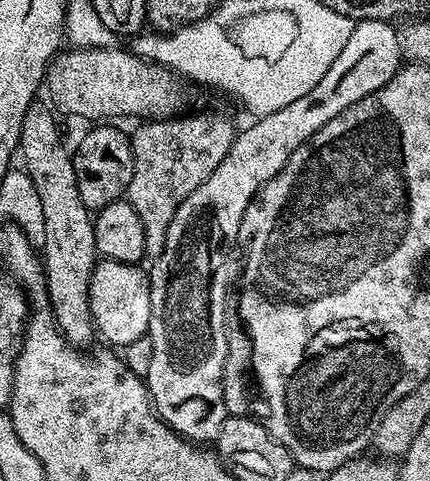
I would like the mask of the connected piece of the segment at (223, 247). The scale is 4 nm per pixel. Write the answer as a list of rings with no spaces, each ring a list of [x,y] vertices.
[[[379,18],[358,21],[347,44],[343,44],[343,52],[335,56],[335,64],[323,72],[323,80],[319,80],[319,84],[315,84],[307,96],[299,96],[299,100],[287,104],[287,108],[279,108],[279,112],[271,112],[271,116],[253,120],[242,134],[240,131],[234,137],[227,156],[223,156],[223,161],[219,163],[219,168],[215,168],[215,172],[211,172],[211,176],[207,176],[207,180],[203,180],[203,184],[199,184],[199,188],[195,188],[195,192],[191,192],[191,196],[179,204],[175,220],[171,220],[171,228],[167,228],[167,244],[152,263],[153,270],[148,271],[151,320],[147,336],[151,340],[151,368],[147,375],[147,385],[158,418],[174,433],[183,435],[190,442],[216,443],[227,417],[227,403],[222,386],[228,352],[225,301],[229,298],[229,285],[232,282],[234,285],[235,282],[233,253],[238,253],[239,250],[237,237],[243,212],[247,212],[247,204],[251,204],[262,186],[277,175],[291,155],[308,138],[315,136],[315,132],[319,132],[327,120],[335,120],[339,112],[371,96],[397,75],[403,65],[403,51],[398,31],[393,31],[389,26],[392,25],[388,21]]]

